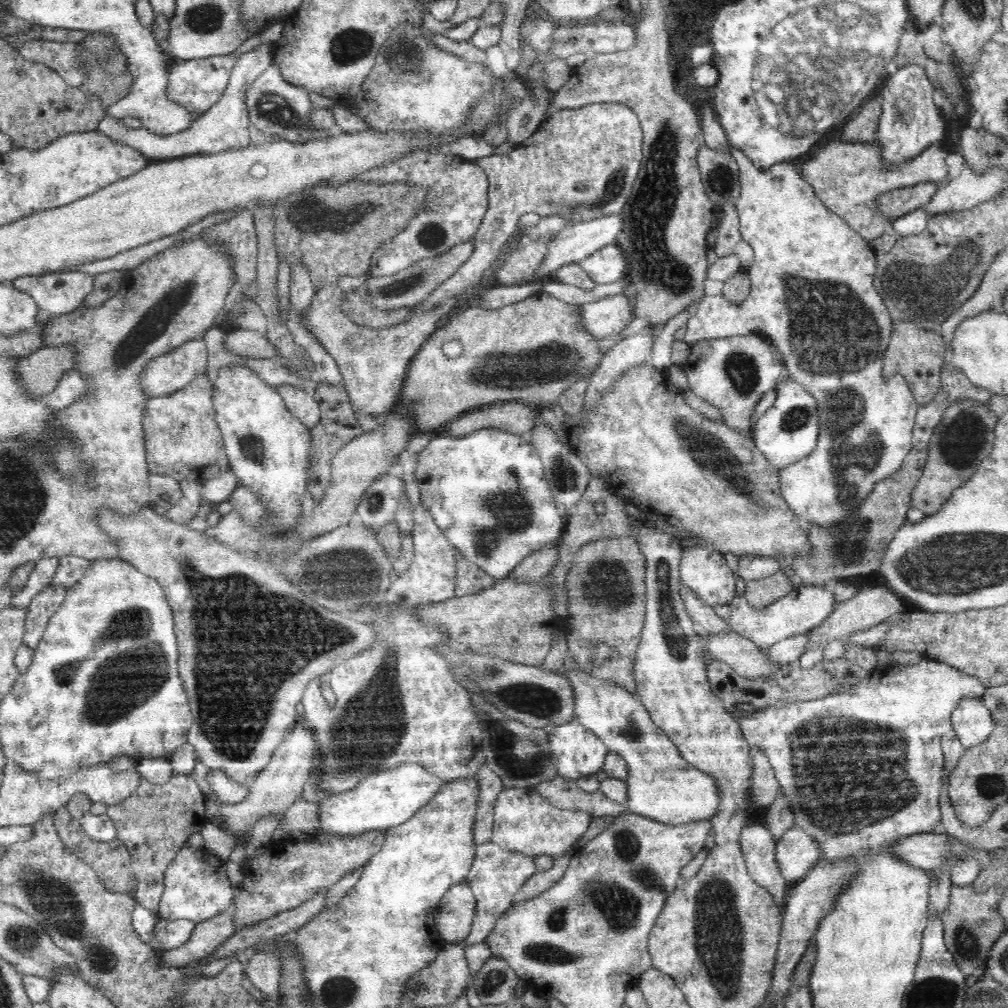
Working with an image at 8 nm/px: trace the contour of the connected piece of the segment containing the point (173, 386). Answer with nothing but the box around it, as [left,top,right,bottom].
[140,339,207,398]

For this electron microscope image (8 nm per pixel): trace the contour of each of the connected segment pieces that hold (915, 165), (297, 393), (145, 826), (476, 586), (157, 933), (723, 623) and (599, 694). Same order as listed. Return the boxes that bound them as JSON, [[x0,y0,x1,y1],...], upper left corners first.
[[798,135,950,242],[275,384,321,429],[107,774,208,913],[455,556,496,597],[153,916,195,951],[679,582,731,633],[572,672,721,826]]

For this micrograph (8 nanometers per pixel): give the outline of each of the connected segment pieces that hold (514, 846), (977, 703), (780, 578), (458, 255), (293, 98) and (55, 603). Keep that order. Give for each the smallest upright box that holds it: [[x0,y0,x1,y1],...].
[[492,788,593,859],[951,696,995,748],[745,570,799,608],[367,239,474,310],[246,63,333,143],[23,584,67,650]]

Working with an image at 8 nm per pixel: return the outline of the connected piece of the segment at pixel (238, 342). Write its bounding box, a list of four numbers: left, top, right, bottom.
[224,328,278,359]

